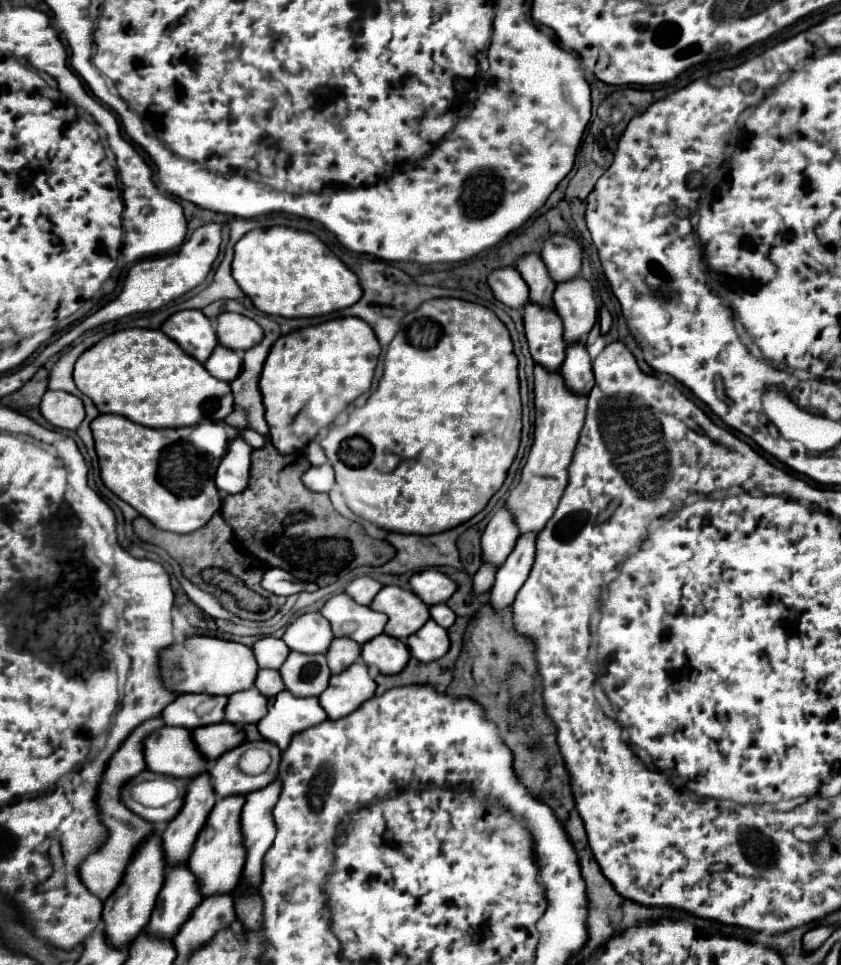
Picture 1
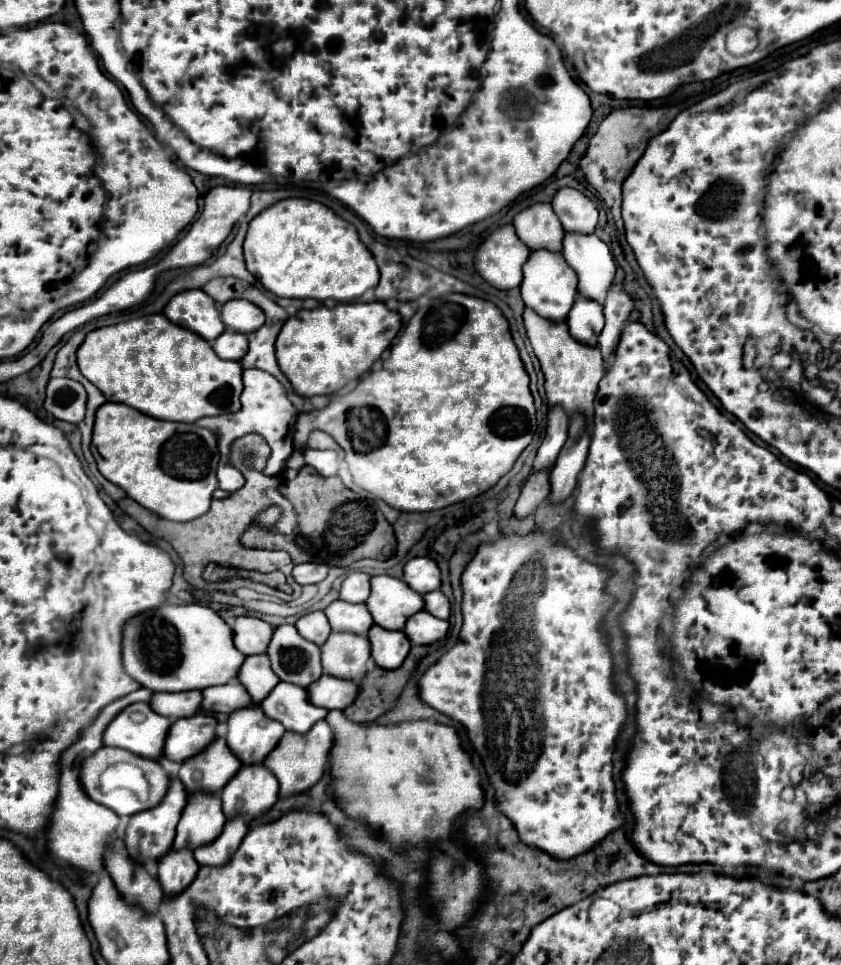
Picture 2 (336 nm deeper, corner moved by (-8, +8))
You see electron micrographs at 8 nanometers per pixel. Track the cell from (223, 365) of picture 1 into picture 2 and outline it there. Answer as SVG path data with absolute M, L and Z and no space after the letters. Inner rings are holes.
M224 330L214 342L214 352L224 360L240 360L248 350L248 338L234 330Z

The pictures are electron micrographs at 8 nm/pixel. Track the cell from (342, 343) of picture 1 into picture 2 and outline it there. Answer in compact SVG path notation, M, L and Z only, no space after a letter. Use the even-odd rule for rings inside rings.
M350 302L334 308L318 306L314 310L300 310L284 322L278 334L278 364L300 396L334 394L350 380L368 372L400 328L402 316L388 310L382 302Z

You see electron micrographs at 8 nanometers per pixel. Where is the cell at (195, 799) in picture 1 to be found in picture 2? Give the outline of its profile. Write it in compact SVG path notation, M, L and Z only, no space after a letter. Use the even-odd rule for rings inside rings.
M216 738L206 750L202 750L202 754L182 762L178 778L188 794L196 790L218 792L240 770L240 766L242 762L238 762L236 754L226 746L226 740Z

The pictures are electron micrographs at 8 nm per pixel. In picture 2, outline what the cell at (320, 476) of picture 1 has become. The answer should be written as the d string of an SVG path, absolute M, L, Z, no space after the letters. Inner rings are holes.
M304 450L304 460L320 476L336 476L338 472L338 454L334 450Z

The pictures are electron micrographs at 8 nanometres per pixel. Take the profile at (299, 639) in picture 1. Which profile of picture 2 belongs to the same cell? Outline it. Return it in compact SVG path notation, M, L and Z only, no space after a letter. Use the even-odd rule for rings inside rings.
M310 612L310 614L304 614L298 622L296 622L296 628L300 632L302 638L314 642L314 644L322 644L326 642L326 638L330 636L332 628L324 616L324 612Z

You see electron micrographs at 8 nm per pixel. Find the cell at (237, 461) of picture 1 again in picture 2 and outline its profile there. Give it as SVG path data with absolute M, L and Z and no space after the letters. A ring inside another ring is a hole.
M244 370L244 390L242 390L242 410L236 414L222 414L222 416L204 416L200 420L196 420L198 426L214 432L216 440L218 440L218 450L220 450L220 464L218 464L218 486L222 490L226 490L228 494L240 490L244 486L244 476L240 474L240 470L236 470L234 466L230 466L228 462L228 452L230 452L230 444L250 432L256 432L260 436L266 438L266 442L272 448L272 456L268 460L268 466L264 470L264 474L276 476L286 468L288 458L294 452L294 420L296 420L298 410L294 408L294 404L288 400L284 386L268 372L264 370Z

